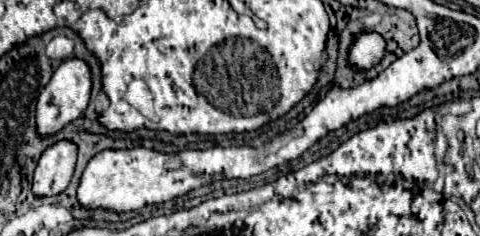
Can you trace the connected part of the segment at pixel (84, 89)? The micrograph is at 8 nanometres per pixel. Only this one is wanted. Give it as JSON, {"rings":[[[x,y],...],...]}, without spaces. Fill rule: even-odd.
{"rings":[[[69,58],[65,62],[61,62],[61,66],[51,76],[47,88],[43,88],[43,92],[39,94],[39,100],[37,100],[37,132],[41,136],[49,136],[49,134],[55,134],[57,130],[61,130],[63,126],[67,126],[69,122],[77,120],[89,104],[91,84],[93,84],[91,82],[91,68],[85,60]]]}

